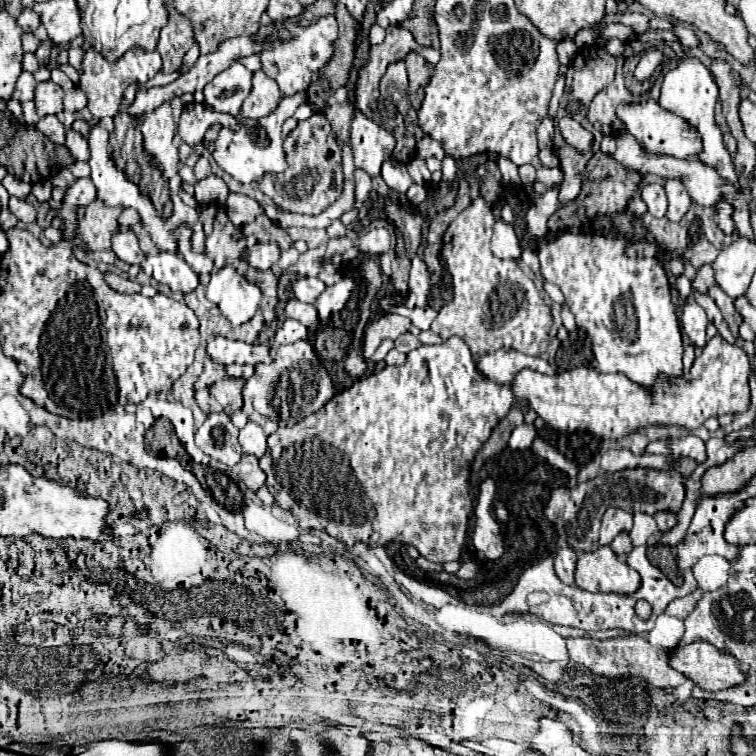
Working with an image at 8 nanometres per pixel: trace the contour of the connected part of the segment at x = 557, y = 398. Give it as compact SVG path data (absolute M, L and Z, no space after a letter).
M716 334L694 360L688 374L678 382L658 378L654 392L640 388L624 374L602 374L594 368L578 366L556 376L524 370L512 382L516 396L526 398L530 408L538 412L552 428L562 432L592 432L602 438L622 438L640 426L686 426L690 430L702 426L710 416L738 414L750 406L750 360L742 348L726 342Z

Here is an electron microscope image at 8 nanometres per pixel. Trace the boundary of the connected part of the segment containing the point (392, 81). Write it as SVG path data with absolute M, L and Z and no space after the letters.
M398 60L398 62L392 62L386 70L386 74L382 76L379 84L380 94L389 99L392 103L396 104L396 108L400 110L400 114L404 116L404 122L406 122L406 128L420 140L424 138L426 134L422 132L420 124L418 124L418 118L408 102L408 74L406 66L404 66L404 60Z

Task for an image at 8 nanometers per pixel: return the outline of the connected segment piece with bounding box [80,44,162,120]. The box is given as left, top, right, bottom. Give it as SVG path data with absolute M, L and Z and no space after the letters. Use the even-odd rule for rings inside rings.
M90 44L84 46L86 46L86 56L84 56L84 74L80 76L80 88L88 98L88 110L94 114L94 120L116 116L124 90L130 84L148 82L150 78L154 78L156 72L162 70L162 60L158 52L144 52L142 48L132 48L120 60L108 62Z

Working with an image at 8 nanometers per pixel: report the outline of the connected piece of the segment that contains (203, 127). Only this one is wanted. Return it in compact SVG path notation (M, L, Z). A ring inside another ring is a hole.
M192 102L192 106L183 108L182 116L180 116L177 123L178 136L190 146L195 146L203 141L206 130L220 122L222 126L230 126L230 128L236 128L236 118L230 116L230 114L214 114L206 108L200 110L200 104ZM204 112L204 114L202 114Z

